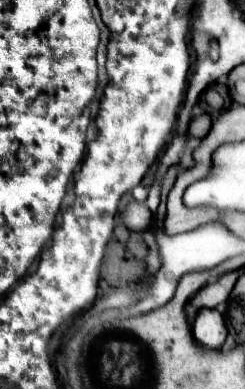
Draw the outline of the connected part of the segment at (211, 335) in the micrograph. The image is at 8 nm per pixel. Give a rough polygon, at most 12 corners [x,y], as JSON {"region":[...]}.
{"region":[[202,308],[192,324],[192,336],[206,350],[218,350],[226,340],[218,310]]}

